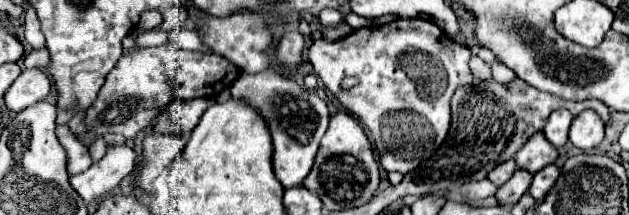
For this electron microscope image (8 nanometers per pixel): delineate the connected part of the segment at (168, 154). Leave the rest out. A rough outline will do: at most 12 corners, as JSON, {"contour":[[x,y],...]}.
{"contour":[[147,134],[137,184],[151,182],[173,164],[187,140]]}

